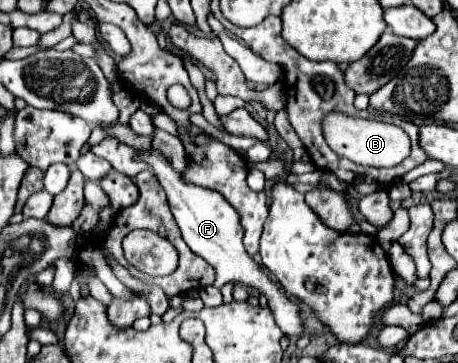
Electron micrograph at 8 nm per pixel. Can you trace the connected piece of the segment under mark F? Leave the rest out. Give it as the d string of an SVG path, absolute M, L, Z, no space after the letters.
M154 149L142 151L140 159L146 161L154 169L160 185L164 187L172 215L176 217L176 223L178 223L188 247L216 269L214 285L222 287L228 281L240 281L240 283L256 287L262 295L266 295L268 305L274 311L274 319L276 319L278 327L284 331L284 335L288 335L288 337L300 335L302 333L302 319L298 315L298 307L294 303L290 303L290 299L286 295L282 295L278 291L278 287L260 271L258 263L246 253L246 249L242 245L242 227L238 223L238 215L228 205L228 201L218 191L196 187L196 185L186 185L180 179L180 173L174 171L168 165L168 161Z

